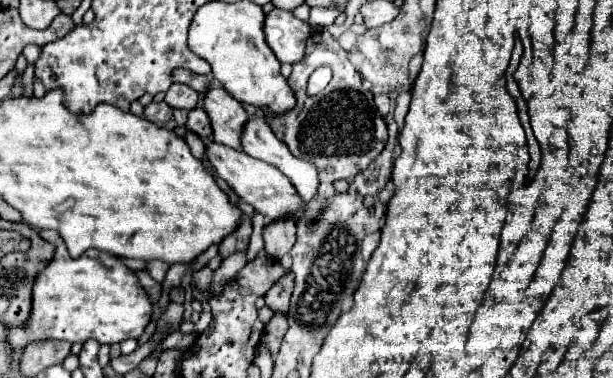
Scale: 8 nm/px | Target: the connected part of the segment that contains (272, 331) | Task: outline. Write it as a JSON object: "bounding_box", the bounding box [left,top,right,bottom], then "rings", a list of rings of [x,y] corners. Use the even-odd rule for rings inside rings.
{"bounding_box":[262,314,288,356],"rings":[[[274,314],[274,318],[266,324],[262,342],[270,348],[272,356],[278,354],[278,348],[280,348],[280,342],[282,342],[286,330],[288,330],[288,322],[286,322],[286,316],[282,316],[282,314]]]}

